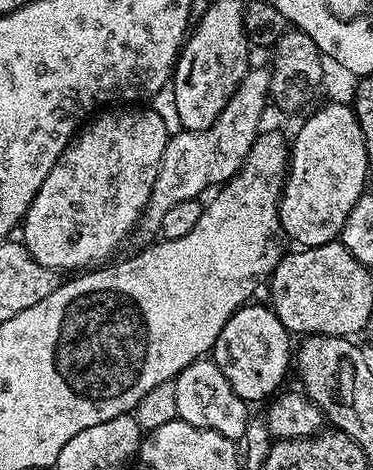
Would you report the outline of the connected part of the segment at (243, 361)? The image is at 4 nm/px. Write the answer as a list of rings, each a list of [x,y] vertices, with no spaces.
[[[273,307],[242,308],[226,317],[212,340],[212,362],[228,386],[248,402],[267,400],[279,393],[290,375],[291,329]]]

